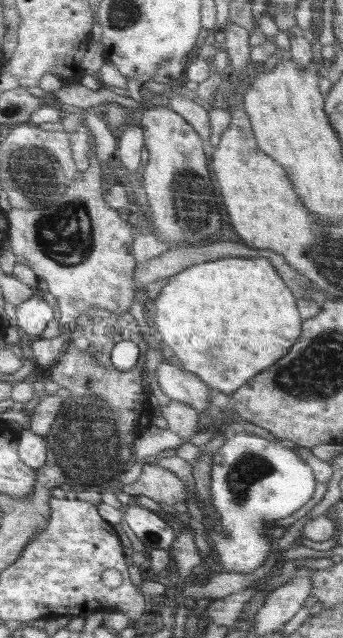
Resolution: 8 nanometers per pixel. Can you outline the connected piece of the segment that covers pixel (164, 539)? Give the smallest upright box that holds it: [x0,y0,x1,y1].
[100,502,176,551]

